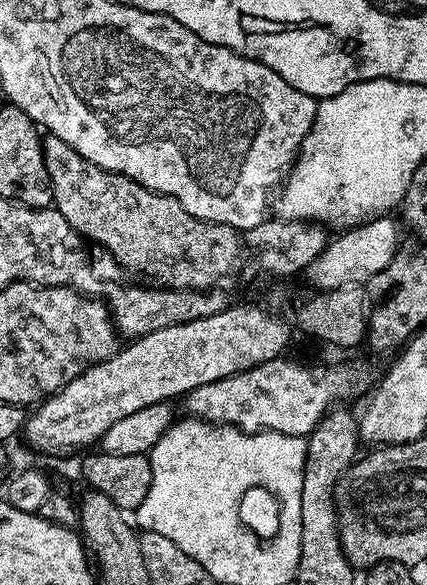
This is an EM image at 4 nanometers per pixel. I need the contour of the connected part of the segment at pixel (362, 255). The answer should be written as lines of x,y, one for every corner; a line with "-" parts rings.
383,214
375,216
361,224
354,225
353,228
347,228
339,231
338,236
327,243
326,249
323,250
312,262
306,267
304,279
311,284
311,289
319,292
331,292
351,286
366,286
373,276
378,276
394,260
394,255
398,252
398,224
393,220
393,215

